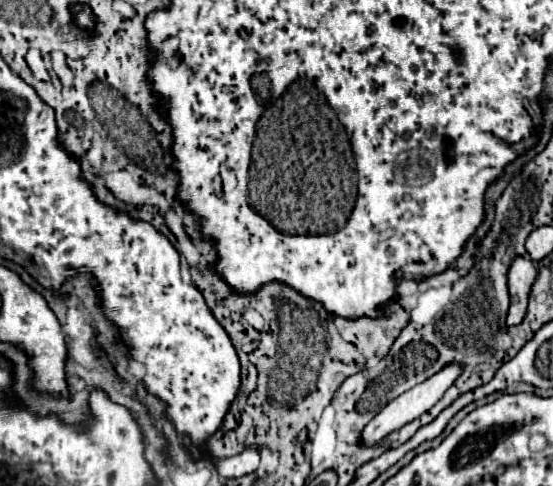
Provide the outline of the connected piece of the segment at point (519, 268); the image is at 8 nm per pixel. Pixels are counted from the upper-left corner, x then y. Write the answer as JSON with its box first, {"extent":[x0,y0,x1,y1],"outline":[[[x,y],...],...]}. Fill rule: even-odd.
{"extent":[509,257,537,325],"outline":[[[517,257],[509,269],[509,293],[511,293],[511,307],[509,307],[509,325],[517,325],[525,319],[527,313],[527,299],[531,285],[537,279],[537,267],[529,257]]]}

